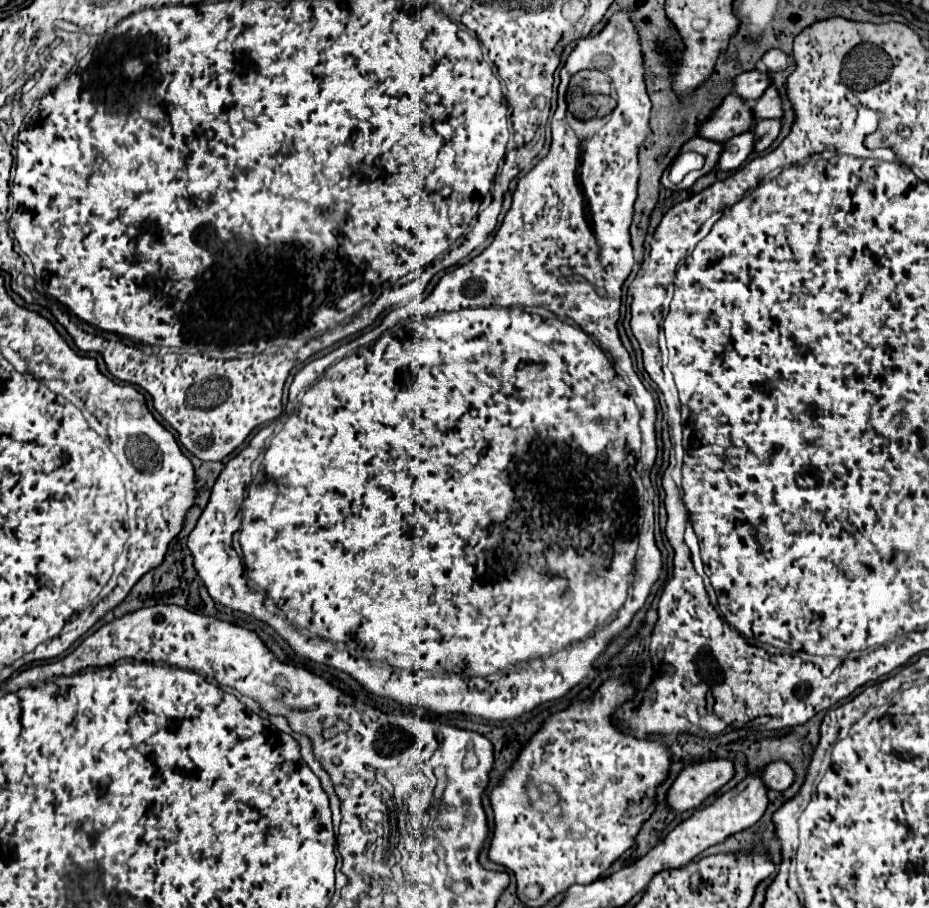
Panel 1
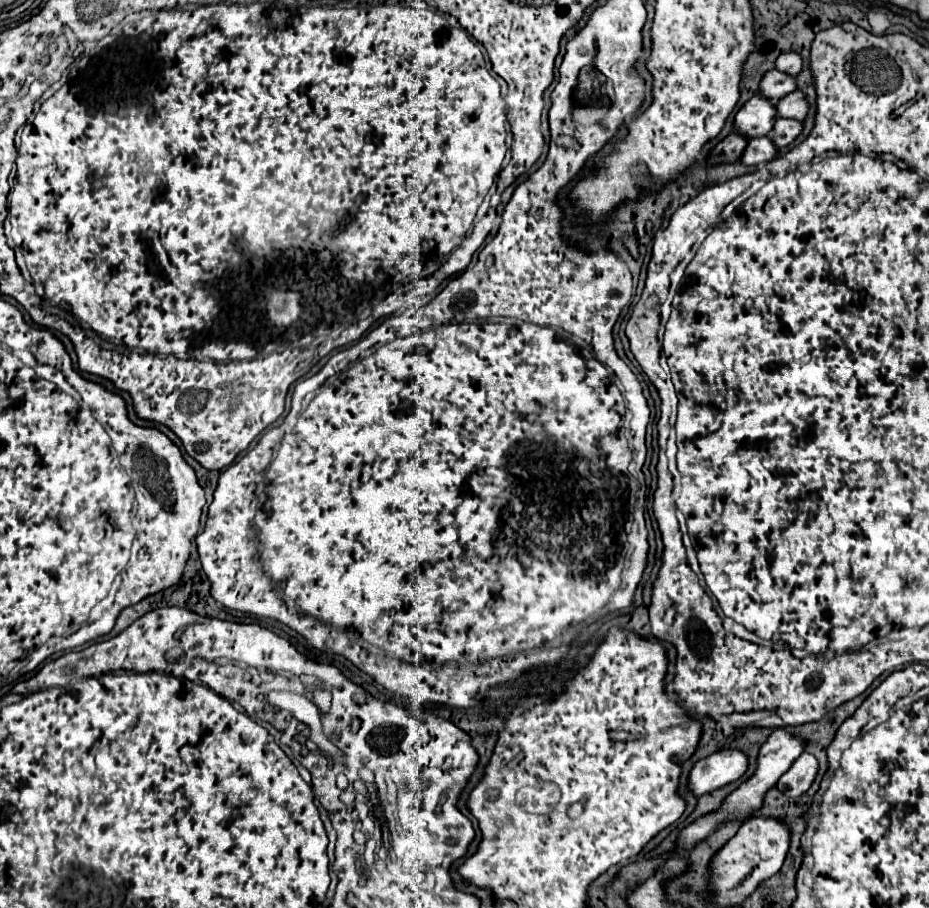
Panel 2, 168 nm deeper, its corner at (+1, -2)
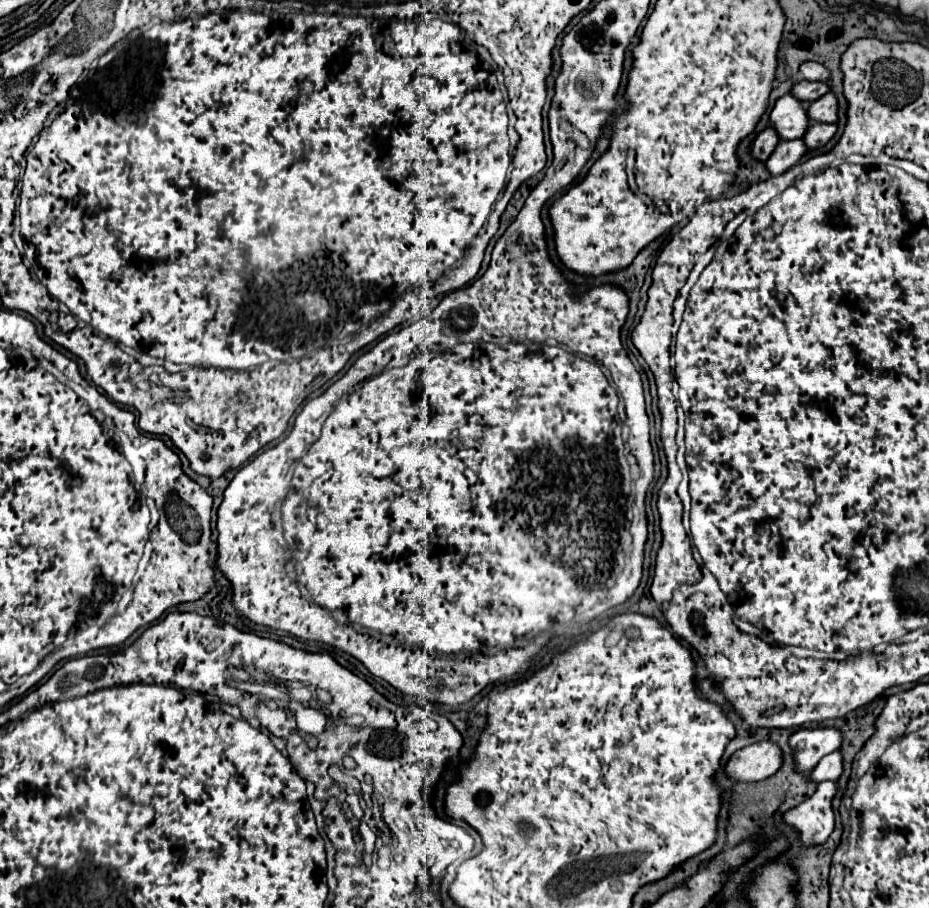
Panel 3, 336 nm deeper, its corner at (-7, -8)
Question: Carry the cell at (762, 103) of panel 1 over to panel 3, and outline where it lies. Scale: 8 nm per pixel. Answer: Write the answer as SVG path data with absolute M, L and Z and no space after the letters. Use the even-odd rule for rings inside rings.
M832 92L826 96L820 96L820 100L814 100L810 106L810 120L812 122L836 122L836 112L838 112L838 102Z

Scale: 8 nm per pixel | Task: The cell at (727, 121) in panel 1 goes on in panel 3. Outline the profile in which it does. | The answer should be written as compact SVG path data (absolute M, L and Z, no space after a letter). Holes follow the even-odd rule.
M792 94L778 98L770 114L776 114L776 132L778 136L782 136L782 140L802 138L810 124L802 102L796 100Z

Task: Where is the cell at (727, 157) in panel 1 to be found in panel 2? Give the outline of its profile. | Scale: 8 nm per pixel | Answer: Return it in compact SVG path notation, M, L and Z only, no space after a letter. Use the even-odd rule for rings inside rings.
M768 136L766 138L754 138L754 140L750 140L750 146L746 148L742 162L746 166L756 166L756 164L762 164L762 162L774 160L776 154L778 154L778 148L774 146L774 142Z

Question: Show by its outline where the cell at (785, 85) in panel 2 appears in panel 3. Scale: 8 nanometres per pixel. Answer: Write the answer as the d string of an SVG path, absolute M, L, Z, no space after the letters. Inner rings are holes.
M800 80L800 82L794 82L790 94L792 96L798 96L798 100L802 102L812 102L812 100L818 100L820 96L824 96L828 92L828 86L826 82L810 82L810 80Z

